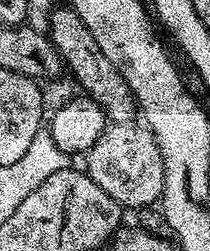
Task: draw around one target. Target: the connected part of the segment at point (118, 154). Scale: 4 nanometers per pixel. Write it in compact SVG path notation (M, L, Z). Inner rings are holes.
M139 122L129 124L108 123L107 129L93 142L93 146L85 153L85 171L109 198L113 198L124 209L147 208L150 204L158 205L163 195L163 183L165 182L165 166L161 158L161 150L157 144L157 138L153 135L150 128Z

